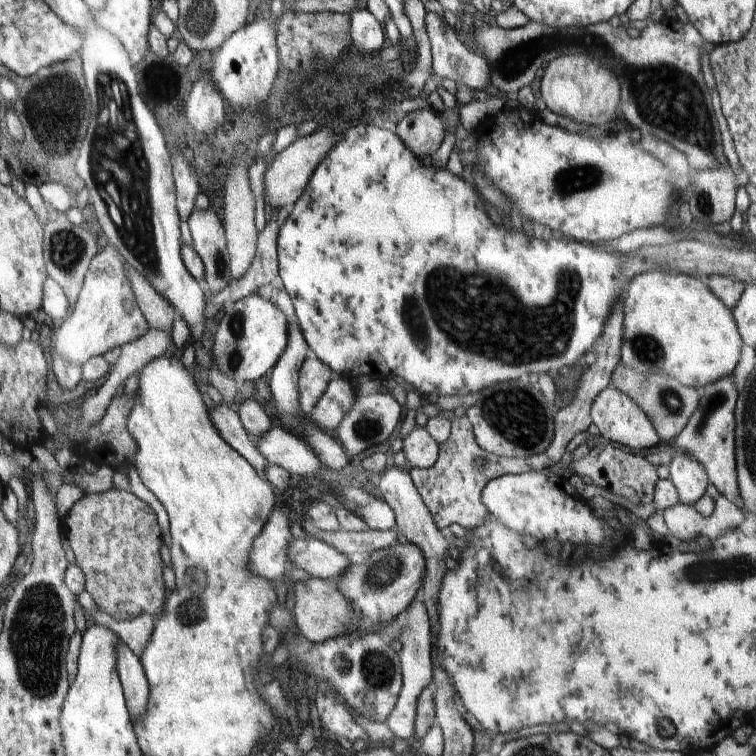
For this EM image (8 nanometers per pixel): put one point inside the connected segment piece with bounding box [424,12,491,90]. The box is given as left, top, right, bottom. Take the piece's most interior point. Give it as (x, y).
(451, 58)

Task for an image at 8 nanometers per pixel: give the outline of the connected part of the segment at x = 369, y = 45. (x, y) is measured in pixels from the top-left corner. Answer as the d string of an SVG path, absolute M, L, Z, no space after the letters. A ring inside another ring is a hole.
M366 7L352 11L350 17L350 36L353 44L368 53L380 50L384 44L385 27Z

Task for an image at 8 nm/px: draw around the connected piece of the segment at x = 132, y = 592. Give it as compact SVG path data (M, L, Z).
M115 488L105 493L86 493L65 514L62 526L75 563L85 574L85 590L102 612L121 621L143 614L154 618L163 614L168 590L160 557L162 531L156 513L147 503Z

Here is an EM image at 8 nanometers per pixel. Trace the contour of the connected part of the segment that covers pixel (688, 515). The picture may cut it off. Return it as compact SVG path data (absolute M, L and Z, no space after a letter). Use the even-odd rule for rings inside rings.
M720 495L715 500L712 516L704 518L692 505L676 503L663 510L663 517L669 531L681 541L721 537L727 530L742 527L745 520L744 510Z

